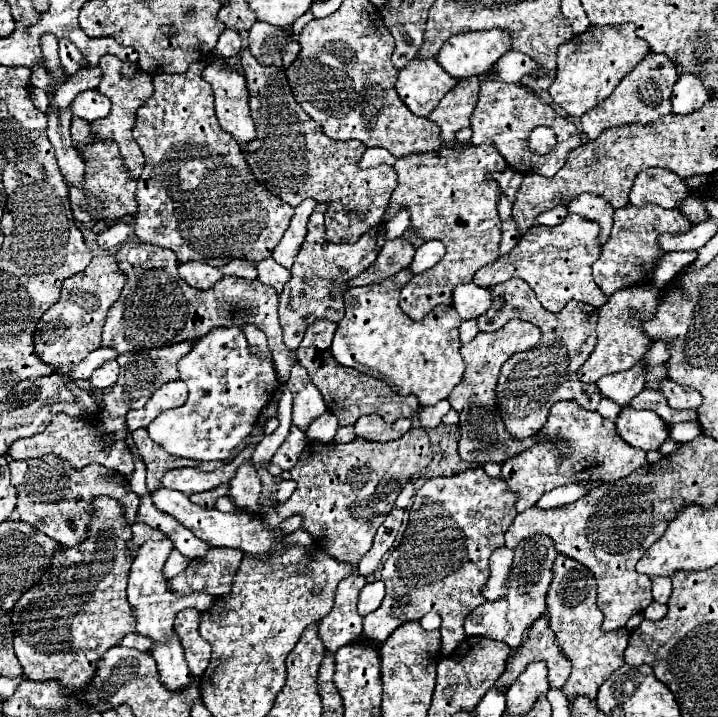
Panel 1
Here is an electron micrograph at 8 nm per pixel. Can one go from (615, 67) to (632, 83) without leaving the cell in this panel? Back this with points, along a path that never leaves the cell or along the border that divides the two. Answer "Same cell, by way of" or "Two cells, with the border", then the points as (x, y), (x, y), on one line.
Two cells, with the border (581, 118), (586, 111), (595, 107), (600, 101), (607, 99), (612, 94), (612, 91), (619, 86), (620, 81), (651, 50)

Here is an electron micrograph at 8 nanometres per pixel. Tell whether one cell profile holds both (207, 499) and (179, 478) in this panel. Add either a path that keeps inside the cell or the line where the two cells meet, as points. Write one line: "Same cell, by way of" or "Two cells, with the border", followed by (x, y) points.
Two cells, with the border (191, 498), (191, 496), (195, 495), (196, 493), (210, 491), (210, 489), (215, 489), (216, 487), (218, 487), (218, 485), (229, 484)

